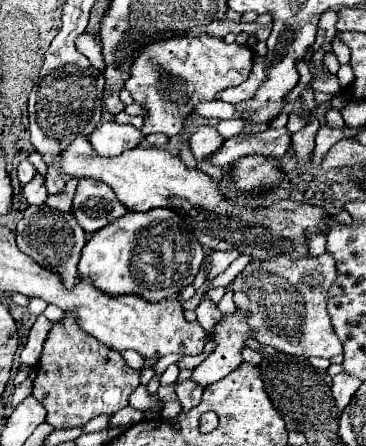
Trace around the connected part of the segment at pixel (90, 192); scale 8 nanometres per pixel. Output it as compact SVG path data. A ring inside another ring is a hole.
M80 178L74 194L72 214L86 234L100 230L118 216L126 214L126 206L116 200L110 186L92 178Z

